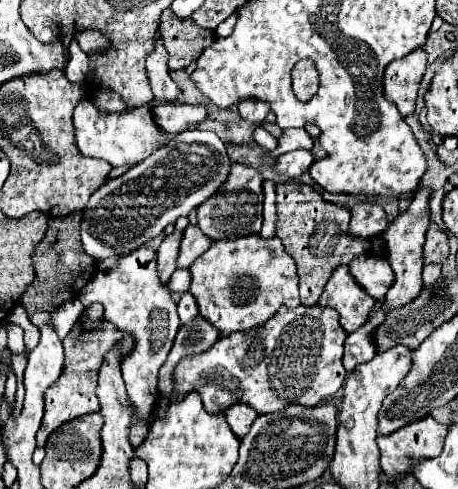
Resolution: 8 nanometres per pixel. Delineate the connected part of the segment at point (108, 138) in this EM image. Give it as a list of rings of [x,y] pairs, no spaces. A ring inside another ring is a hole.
[[[84,97],[84,101],[78,103],[73,116],[74,137],[80,153],[84,157],[96,157],[108,161],[112,167],[122,165],[138,165],[138,161],[146,159],[154,149],[160,149],[168,141],[164,129],[158,129],[154,123],[150,107],[136,107],[122,113],[100,113],[94,103]]]

